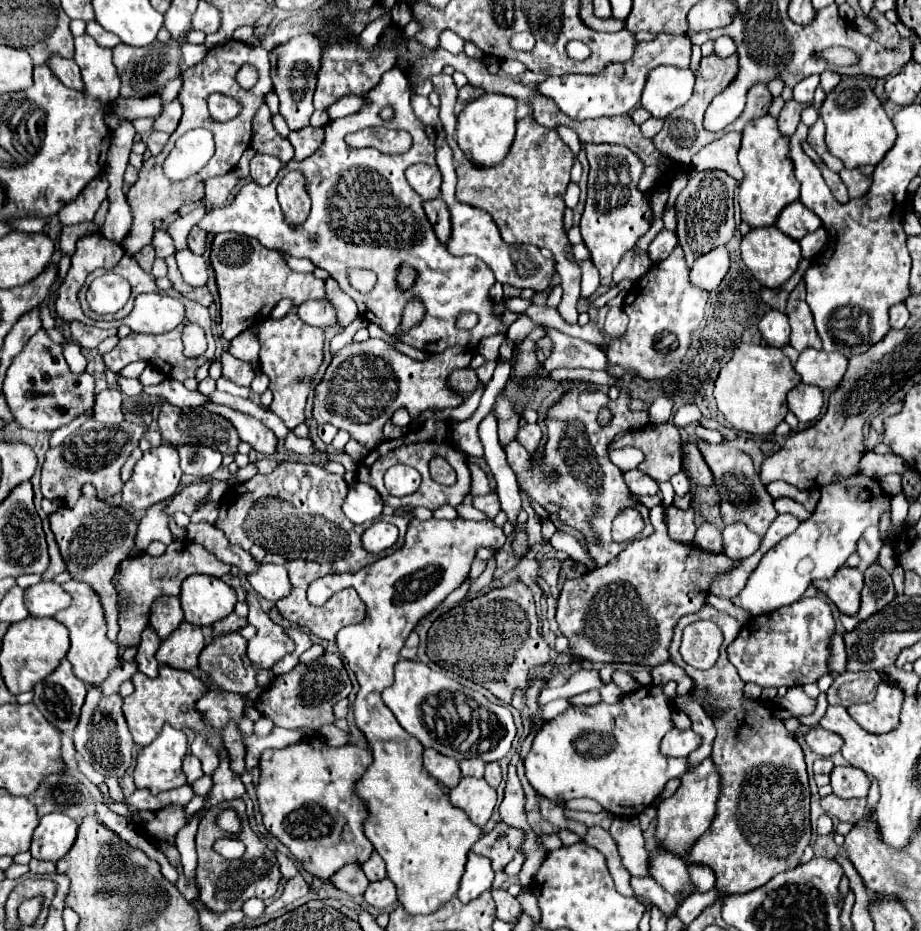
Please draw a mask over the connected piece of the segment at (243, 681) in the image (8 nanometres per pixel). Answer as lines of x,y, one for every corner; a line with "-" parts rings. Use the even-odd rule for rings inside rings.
238,633
212,639
200,653
200,669
204,669
218,689
230,693
250,693
258,687
256,671
246,657
248,641

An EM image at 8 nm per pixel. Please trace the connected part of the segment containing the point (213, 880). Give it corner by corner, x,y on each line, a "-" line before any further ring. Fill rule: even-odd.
242,799
236,801
224,801
218,803
216,807
210,807
208,811
198,811
200,817
200,825
198,825
198,833
196,833
196,851
198,851
198,887
200,887
200,897
202,901
208,905
208,909
220,909
216,913
228,911
228,909
240,909
244,901
248,901
250,897
258,897
258,899
272,899
274,893
280,889
280,885
284,885
286,881
282,879
278,861
274,857
274,853
266,847
266,843
250,829
248,825
248,815
246,815
246,805
-
226,807
234,807
242,819
242,827
244,831
238,835
238,839
246,845
246,853
240,859
228,861
224,859
220,853
214,851
214,841
226,837
224,831
220,831
216,827
216,815
218,811
226,809
-
210,903
220,903
220,907
210,905

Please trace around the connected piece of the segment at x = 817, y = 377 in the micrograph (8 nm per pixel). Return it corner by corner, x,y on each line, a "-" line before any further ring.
808,347
800,353
794,367
804,383
816,385
820,389
834,389
844,377
848,359
840,353
826,353

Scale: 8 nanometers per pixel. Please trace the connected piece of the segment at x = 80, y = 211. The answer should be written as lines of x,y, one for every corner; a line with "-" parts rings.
102,173
102,177
92,181
90,187
86,191
82,191
76,201
66,205
64,211
58,213
62,225
74,225
74,223
80,223
80,221
92,221
94,213
100,207
100,203
106,199
106,189
108,189
108,181
106,181
106,177

